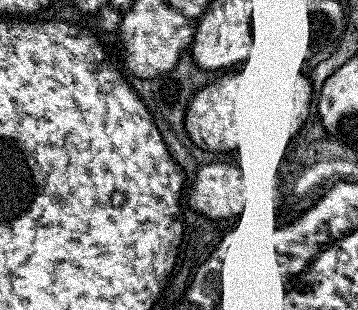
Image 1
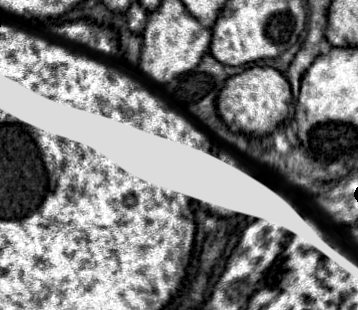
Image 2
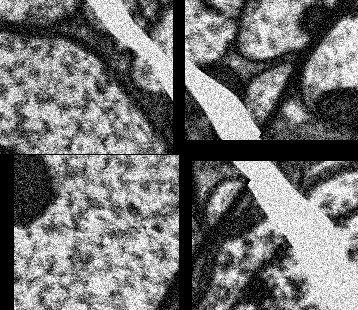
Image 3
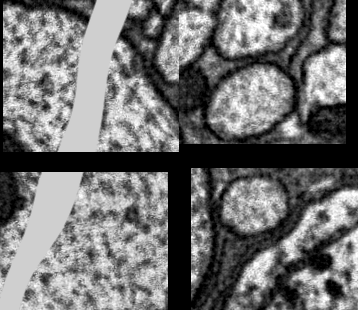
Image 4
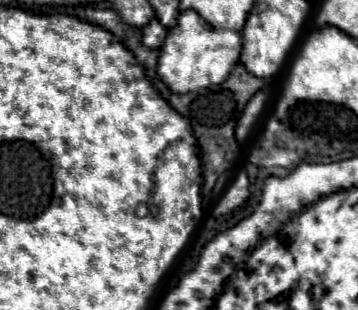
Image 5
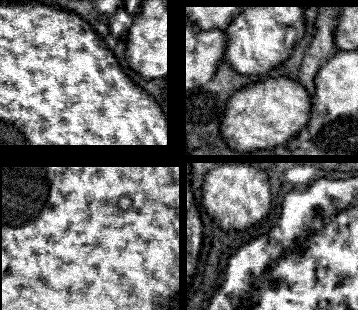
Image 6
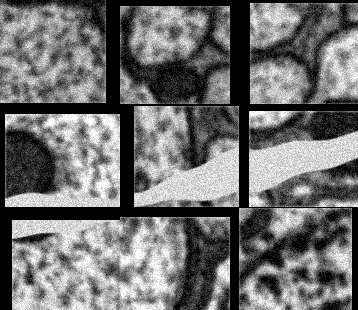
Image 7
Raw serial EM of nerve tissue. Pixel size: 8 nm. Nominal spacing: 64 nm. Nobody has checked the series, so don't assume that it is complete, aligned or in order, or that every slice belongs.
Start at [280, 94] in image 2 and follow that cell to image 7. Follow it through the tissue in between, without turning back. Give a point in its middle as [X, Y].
[258, 94]

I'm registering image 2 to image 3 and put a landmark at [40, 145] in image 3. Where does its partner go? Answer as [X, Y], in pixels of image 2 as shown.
[71, 98]

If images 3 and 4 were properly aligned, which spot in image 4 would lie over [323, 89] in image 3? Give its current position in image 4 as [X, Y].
[322, 105]

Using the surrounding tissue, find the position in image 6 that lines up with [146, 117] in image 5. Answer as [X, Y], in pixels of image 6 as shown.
[123, 101]

